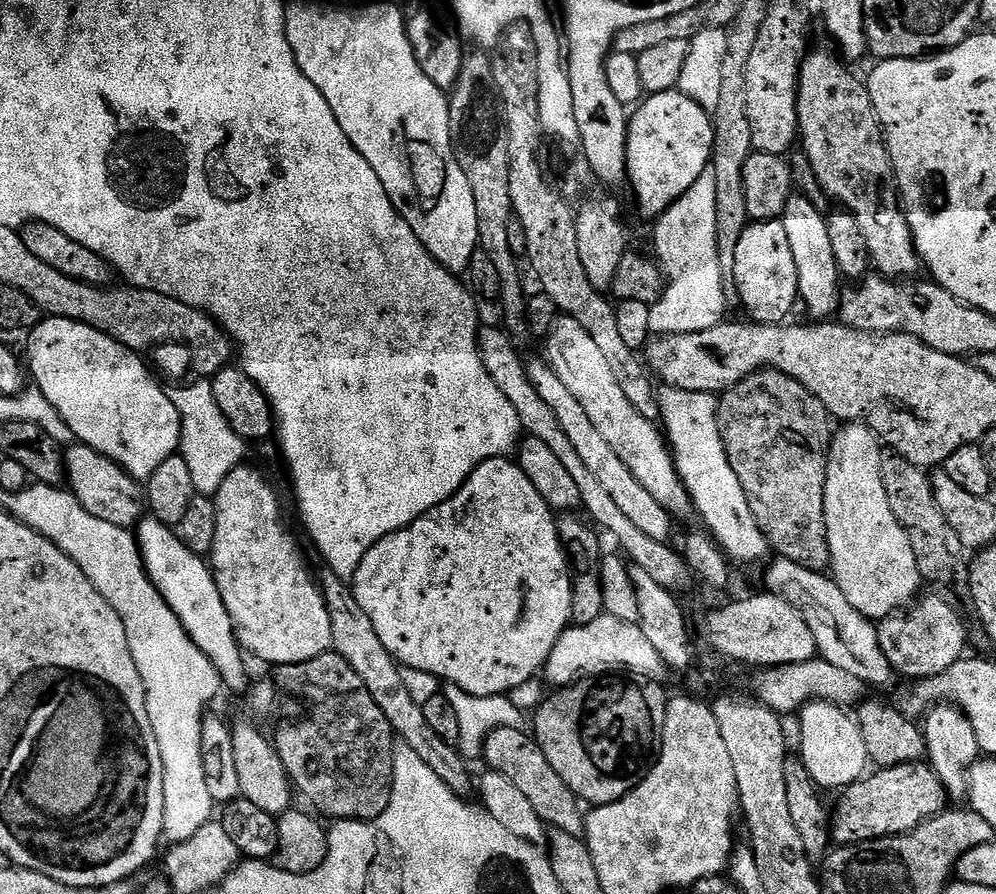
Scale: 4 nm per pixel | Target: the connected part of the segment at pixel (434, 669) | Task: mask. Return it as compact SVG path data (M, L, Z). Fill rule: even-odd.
M502 456L482 462L449 500L422 514L422 518L418 518L410 526L376 543L366 554L366 558L362 558L354 578L350 581L350 587L354 598L358 598L358 606L362 606L362 614L367 614L370 622L374 622L374 630L378 630L378 638L382 638L382 646L390 650L397 664L405 669L413 668L416 672L425 672L428 676L437 676L440 682L453 684L466 690L466 694L475 696L503 696L522 687L535 672L539 673L547 664L550 650L554 650L558 638L569 628L572 618L572 570L568 555L560 544L556 516L542 498L542 494L534 490L534 482L526 478L519 463L515 459Z

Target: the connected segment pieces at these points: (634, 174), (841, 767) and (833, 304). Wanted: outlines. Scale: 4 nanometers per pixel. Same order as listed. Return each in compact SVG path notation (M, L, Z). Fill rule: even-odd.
M679 90L671 92L653 92L631 113L628 122L628 180L632 184L632 192L636 195L636 204L644 216L658 218L671 206L704 172L709 171L714 146L714 130L712 117L696 101L692 101Z
M813 700L798 713L800 719L800 752L798 759L806 766L810 778L821 790L850 787L869 771L866 742L862 742L859 723L848 717L849 713L827 700ZM868 768L868 769L867 769Z
M794 194L786 202L782 223L786 238L790 241L790 251L794 254L794 266L798 266L799 299L808 307L813 321L824 322L837 315L840 307L842 277L834 262L834 249L830 247L830 230L825 213L799 194Z

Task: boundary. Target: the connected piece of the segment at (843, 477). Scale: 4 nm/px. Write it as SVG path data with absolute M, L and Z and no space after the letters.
M848 422L843 425L844 428L835 433L832 438L832 448L828 452L828 469L826 470L826 486L824 487L824 513L826 514L826 538L830 546L830 565L831 579L836 581L838 590L842 590L842 594L846 594L846 598L850 601L850 606L854 606L854 610L858 610L858 614L862 614L866 619L879 622L885 616L889 616L902 608L907 608L909 604L917 599L918 593L921 591L922 577L920 567L914 558L914 546L910 546L910 538L906 534L904 527L898 522L898 518L894 518L894 510L890 510L890 498L886 498L886 485L882 483L882 458L885 449L882 447L882 441L876 433L872 432L859 422Z

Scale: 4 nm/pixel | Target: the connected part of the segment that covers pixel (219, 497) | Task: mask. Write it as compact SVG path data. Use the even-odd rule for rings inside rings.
M241 466L230 474L230 478L226 478L226 482L222 482L214 499L218 510L218 531L214 534L210 567L218 594L222 594L222 602L226 602L226 610L232 619L241 649L249 657L257 656L265 660L268 666L306 662L329 651L332 635L324 594L314 579L314 572L308 569L304 561L304 552L299 542L292 537L284 521L284 508L271 482L258 469Z

